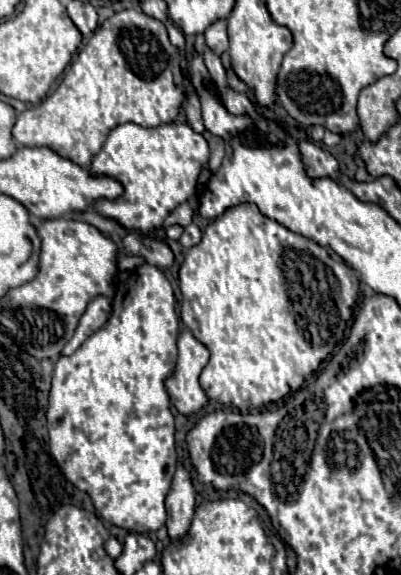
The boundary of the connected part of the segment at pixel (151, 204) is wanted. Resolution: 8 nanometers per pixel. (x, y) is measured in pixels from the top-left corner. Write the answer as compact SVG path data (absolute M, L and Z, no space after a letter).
M133 122L119 124L117 128L113 128L109 132L101 152L93 158L91 174L117 178L123 184L125 192L117 200L99 200L99 202L95 202L95 208L103 216L119 220L119 224L123 224L129 230L141 230L141 232L155 230L155 228L159 228L163 224L163 220L179 204L189 200L189 196L195 192L197 178L199 178L201 170L207 166L207 162L209 162L209 144L203 138L203 134L197 134L189 124L169 122L169 124L155 126L155 128L143 128L143 126L133 124Z

